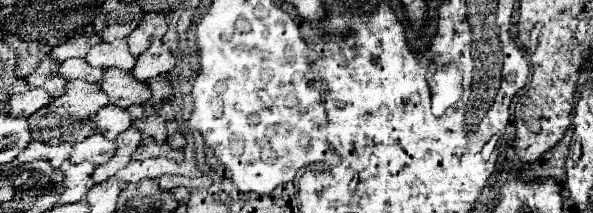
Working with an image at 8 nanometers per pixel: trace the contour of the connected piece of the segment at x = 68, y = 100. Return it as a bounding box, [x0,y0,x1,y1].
[27,80,109,144]

